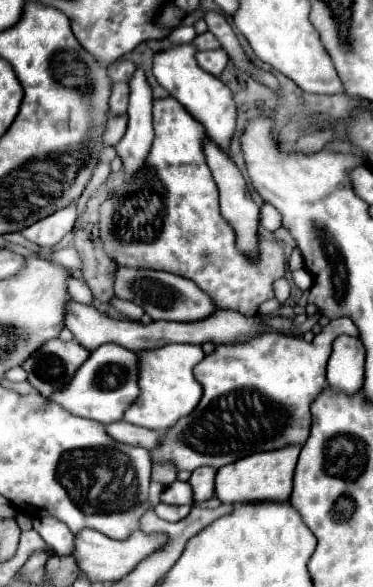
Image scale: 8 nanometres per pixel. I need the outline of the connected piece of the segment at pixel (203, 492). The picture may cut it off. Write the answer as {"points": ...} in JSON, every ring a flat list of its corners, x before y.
{"points":[[201,467,193,471,189,483,193,487,195,501,205,501,215,495,215,473,217,473,215,467]]}

